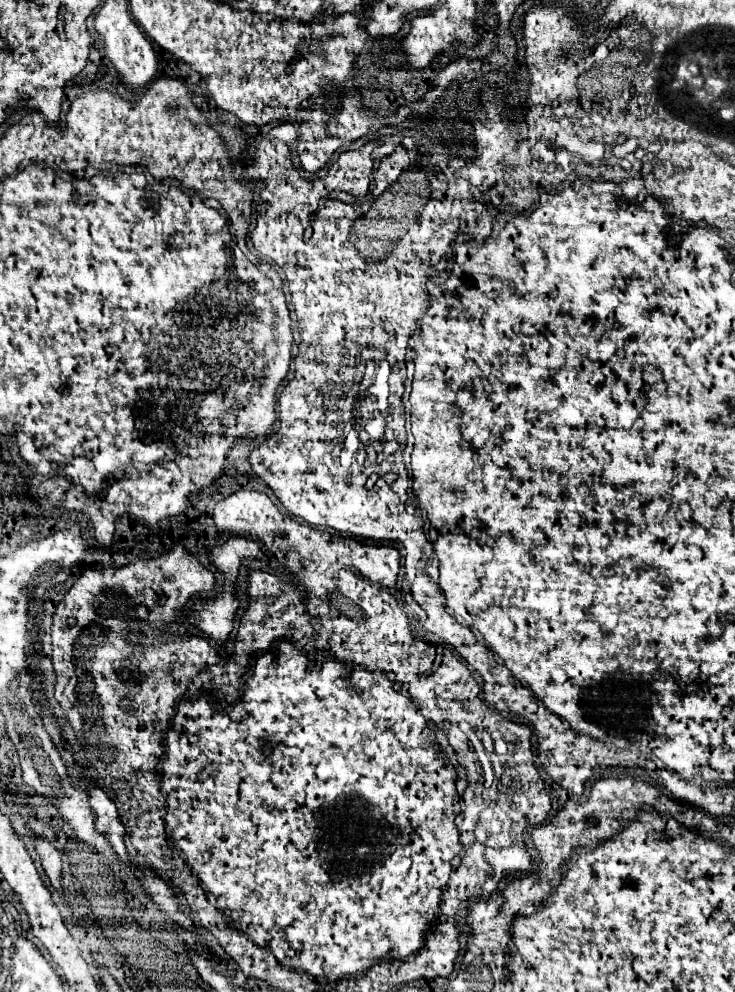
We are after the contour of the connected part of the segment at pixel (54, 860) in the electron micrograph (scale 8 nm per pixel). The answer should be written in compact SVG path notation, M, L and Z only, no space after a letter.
M36 838L34 844L36 844L36 852L38 852L40 860L42 860L42 866L44 866L46 874L48 874L52 886L58 888L58 890L62 890L62 862L60 862L60 852L50 842L46 842L44 838Z

